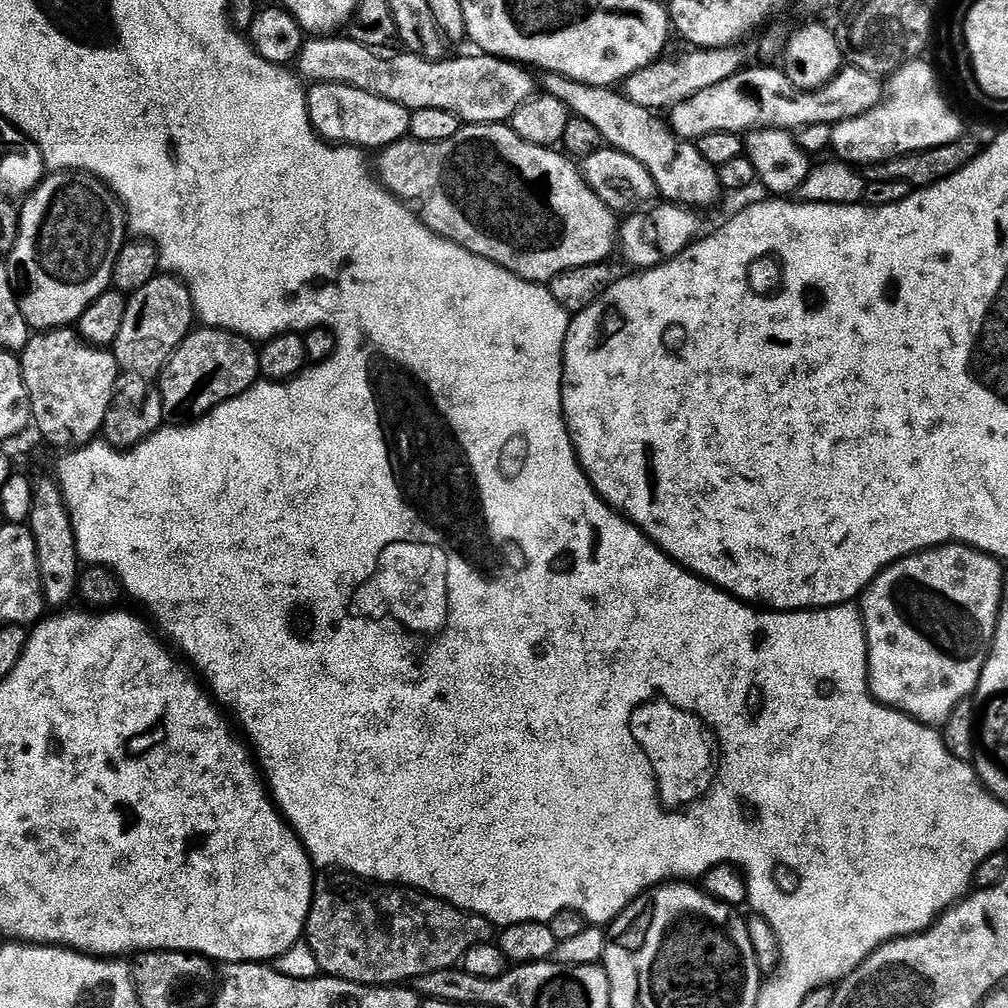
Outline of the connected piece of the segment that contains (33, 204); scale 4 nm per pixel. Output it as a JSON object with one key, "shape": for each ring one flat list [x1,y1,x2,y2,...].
{"shape":[[87,174,45,175,24,202,19,209,20,232,6,256,8,273,12,275,17,293,22,294,19,297,22,318,26,318,29,329,36,332,75,325,80,315,113,287,117,260,126,243,124,205,104,181]]}

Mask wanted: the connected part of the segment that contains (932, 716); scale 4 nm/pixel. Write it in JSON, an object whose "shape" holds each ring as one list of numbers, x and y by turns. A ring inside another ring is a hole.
{"shape":[[941,544,938,548,927,548,924,552,916,552,913,556,907,556,896,564,890,565,887,570,867,588,858,601,861,616,864,618,864,628,868,631,868,659,870,661,870,683,872,694,882,704,890,708,897,708,905,712,915,720,921,720,929,726,943,726,947,724,950,714,963,700,969,699,975,693,980,684,980,675,984,673,984,667,988,656,992,652,992,643,996,640,996,627,1000,621,1000,610,1004,600,1004,568,997,557,989,552,980,552,969,544]]}

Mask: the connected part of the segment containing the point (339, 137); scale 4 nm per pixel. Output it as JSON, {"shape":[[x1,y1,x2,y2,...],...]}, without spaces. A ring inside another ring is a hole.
{"shape":[[315,83,307,89,306,95,312,127,328,142,343,142,365,150,383,150,389,144,405,139,414,119,413,113,398,102,390,102,378,94,349,84]]}

